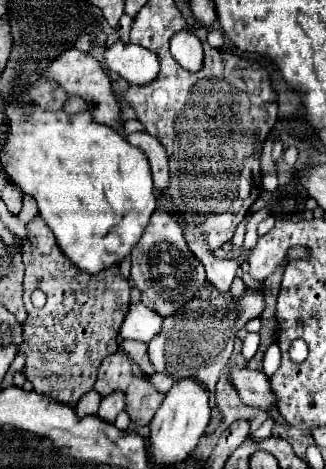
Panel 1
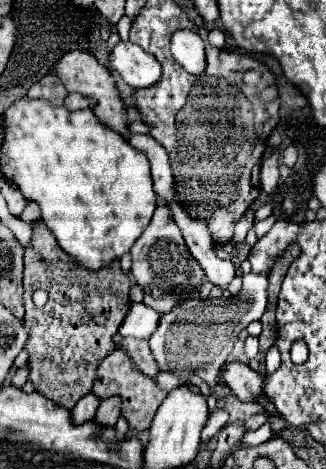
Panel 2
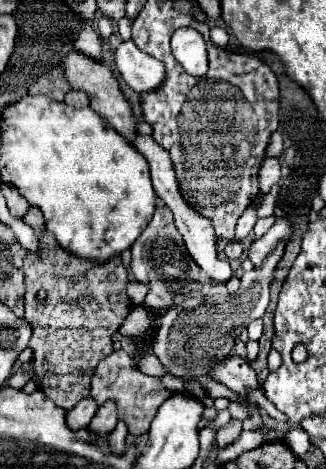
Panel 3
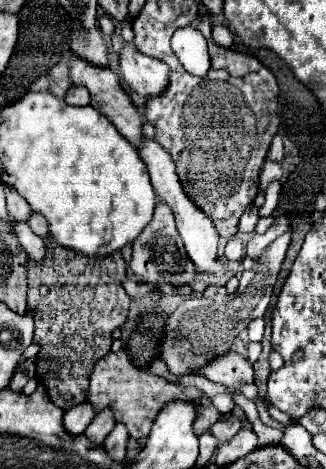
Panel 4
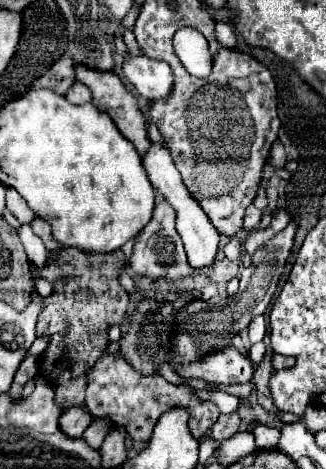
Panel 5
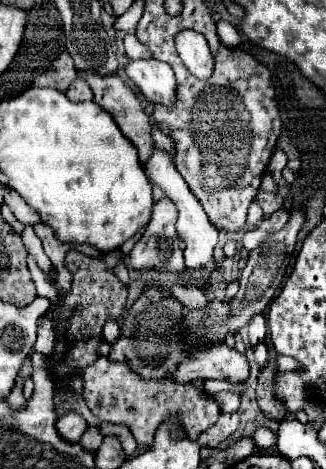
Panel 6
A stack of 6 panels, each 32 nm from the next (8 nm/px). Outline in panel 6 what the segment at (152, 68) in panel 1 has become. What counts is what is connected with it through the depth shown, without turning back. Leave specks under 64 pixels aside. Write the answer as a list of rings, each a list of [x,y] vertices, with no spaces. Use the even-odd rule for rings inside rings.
[[[134,60],[126,66],[126,74],[136,82],[140,92],[152,102],[168,106],[176,102],[176,78],[170,64],[160,60]]]

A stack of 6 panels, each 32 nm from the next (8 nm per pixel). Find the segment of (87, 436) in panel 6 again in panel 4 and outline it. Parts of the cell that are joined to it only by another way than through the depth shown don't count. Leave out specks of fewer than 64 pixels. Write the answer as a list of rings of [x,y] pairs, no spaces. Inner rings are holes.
[[[104,410],[104,412],[100,412],[94,420],[92,420],[92,424],[86,428],[86,436],[88,436],[88,440],[92,440],[92,444],[96,444],[96,446],[100,446],[102,442],[104,442],[104,438],[112,432],[112,428],[114,428],[114,416],[112,416],[112,412],[110,410]]]

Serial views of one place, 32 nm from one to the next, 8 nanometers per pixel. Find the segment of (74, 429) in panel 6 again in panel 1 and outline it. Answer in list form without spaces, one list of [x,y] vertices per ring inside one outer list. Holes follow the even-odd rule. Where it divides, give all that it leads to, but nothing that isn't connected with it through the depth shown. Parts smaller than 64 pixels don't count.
[[[94,390],[88,392],[88,394],[80,400],[80,404],[76,404],[76,414],[78,414],[78,416],[90,416],[90,414],[94,416],[94,414],[98,412],[100,400],[102,400],[100,394],[96,394]]]

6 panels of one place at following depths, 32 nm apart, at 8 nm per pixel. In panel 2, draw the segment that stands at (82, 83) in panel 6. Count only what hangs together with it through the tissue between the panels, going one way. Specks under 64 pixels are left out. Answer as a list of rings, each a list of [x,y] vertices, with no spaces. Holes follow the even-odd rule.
[[[72,92],[72,94],[66,96],[64,106],[66,106],[68,110],[80,110],[80,108],[88,108],[88,100],[86,100],[84,96],[80,96],[78,92]]]

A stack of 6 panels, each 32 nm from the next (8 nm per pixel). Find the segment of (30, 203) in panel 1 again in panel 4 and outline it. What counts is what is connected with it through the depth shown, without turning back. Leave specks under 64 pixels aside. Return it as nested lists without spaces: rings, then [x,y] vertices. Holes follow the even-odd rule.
[[[34,212],[34,214],[32,214],[32,218],[28,220],[28,226],[34,230],[34,234],[42,236],[42,240],[46,240],[46,238],[48,238],[48,234],[50,234],[48,224],[46,224],[46,220],[44,220],[44,216],[38,216],[36,212]]]

